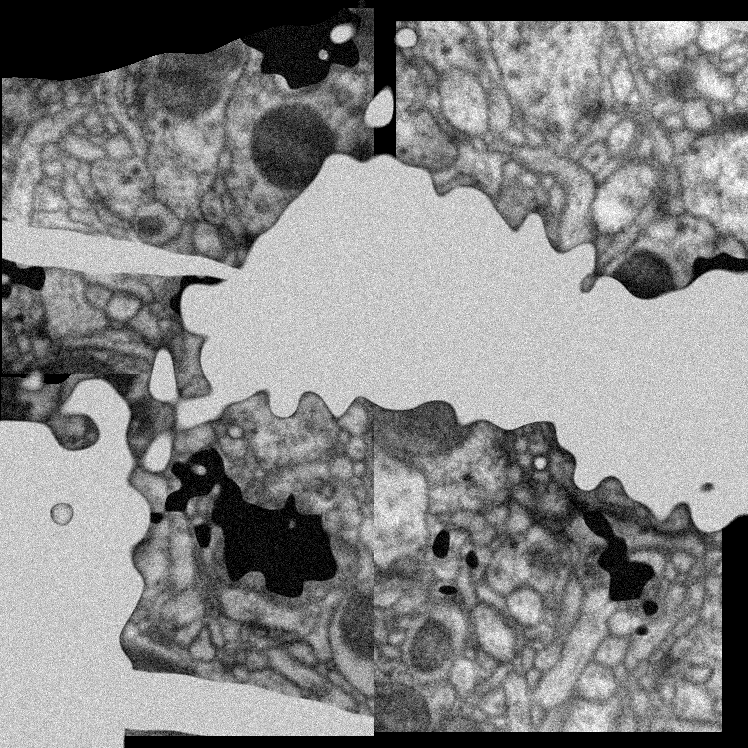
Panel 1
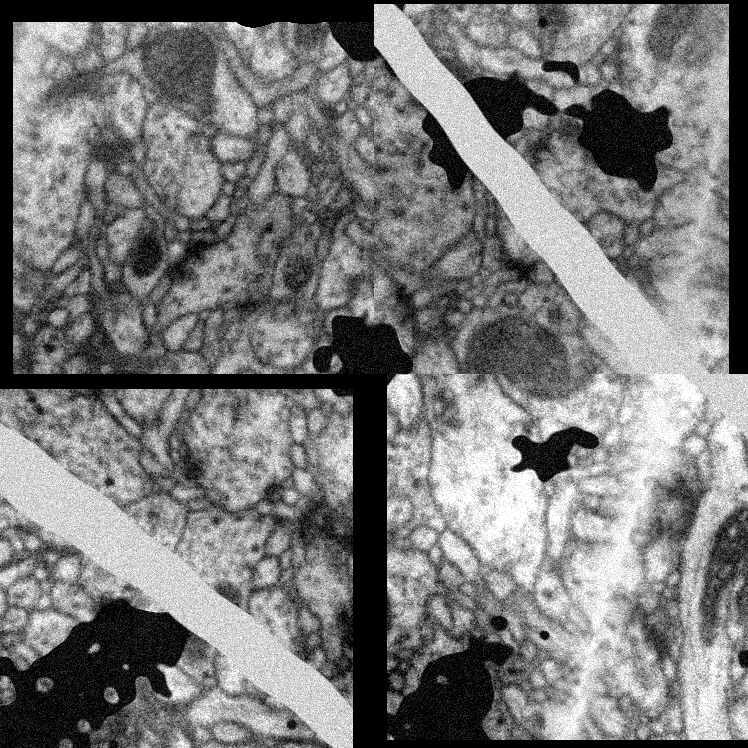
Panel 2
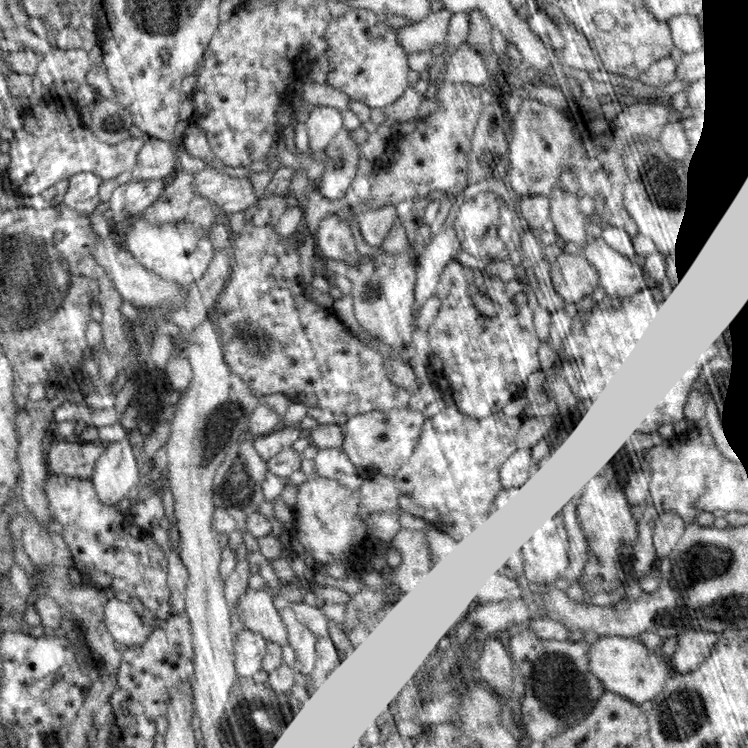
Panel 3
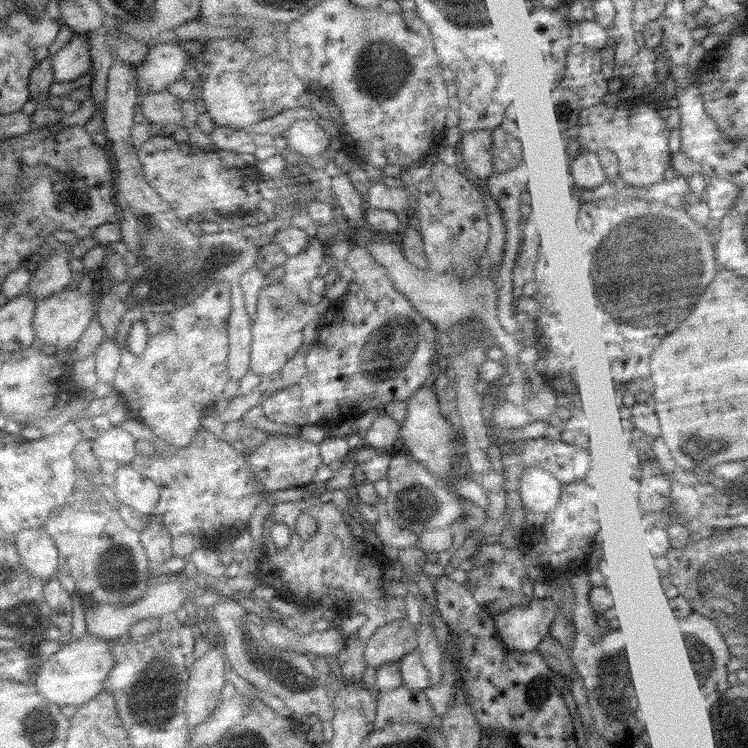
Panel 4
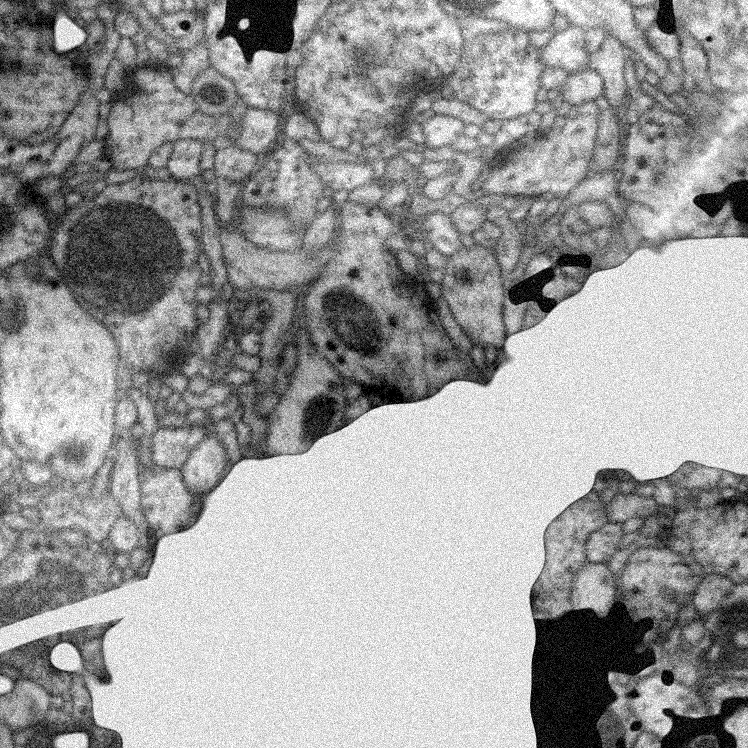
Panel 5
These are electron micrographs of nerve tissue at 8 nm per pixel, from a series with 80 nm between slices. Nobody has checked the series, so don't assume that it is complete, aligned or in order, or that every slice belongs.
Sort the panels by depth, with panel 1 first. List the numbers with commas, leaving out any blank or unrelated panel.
1, 4, 5, 3, 2

